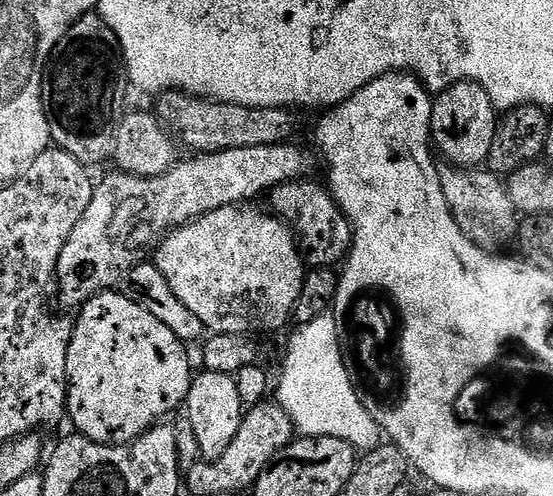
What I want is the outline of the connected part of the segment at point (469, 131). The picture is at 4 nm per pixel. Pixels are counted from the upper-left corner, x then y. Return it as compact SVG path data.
M460 82L451 85L434 101L431 113L431 135L434 143L459 166L479 166L490 161L497 144L497 120L492 93L482 84Z

